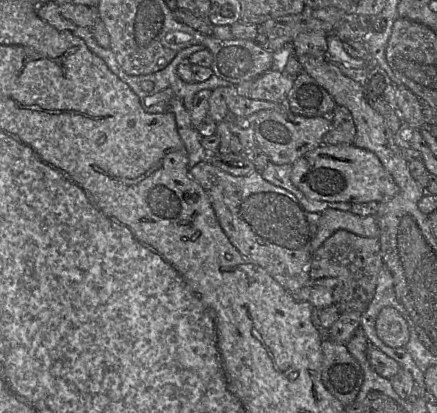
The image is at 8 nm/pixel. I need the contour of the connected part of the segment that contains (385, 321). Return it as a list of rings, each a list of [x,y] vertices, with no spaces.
[[[384,307],[380,310],[375,329],[380,340],[392,348],[405,347],[410,338],[407,321],[393,307]]]

